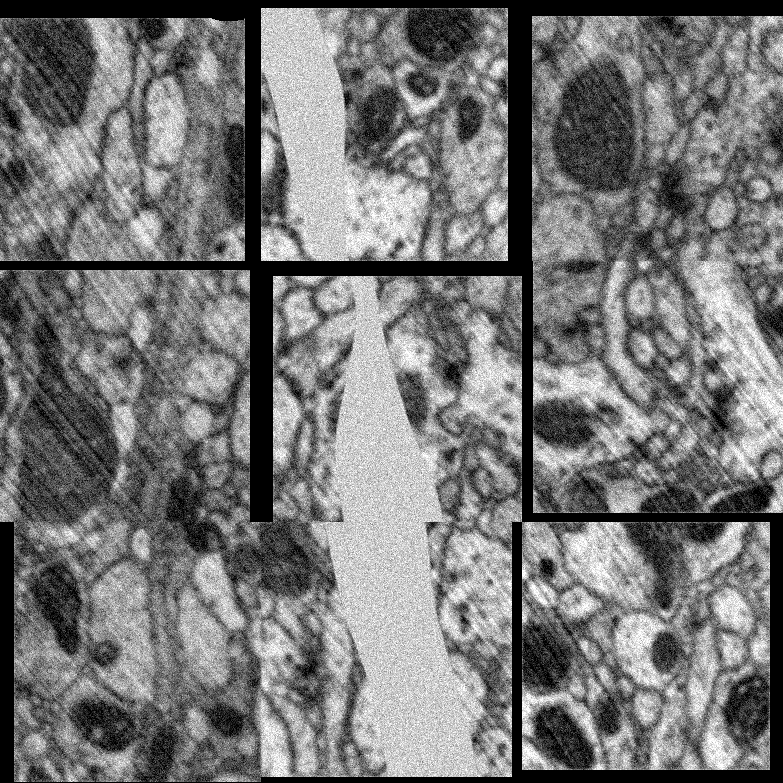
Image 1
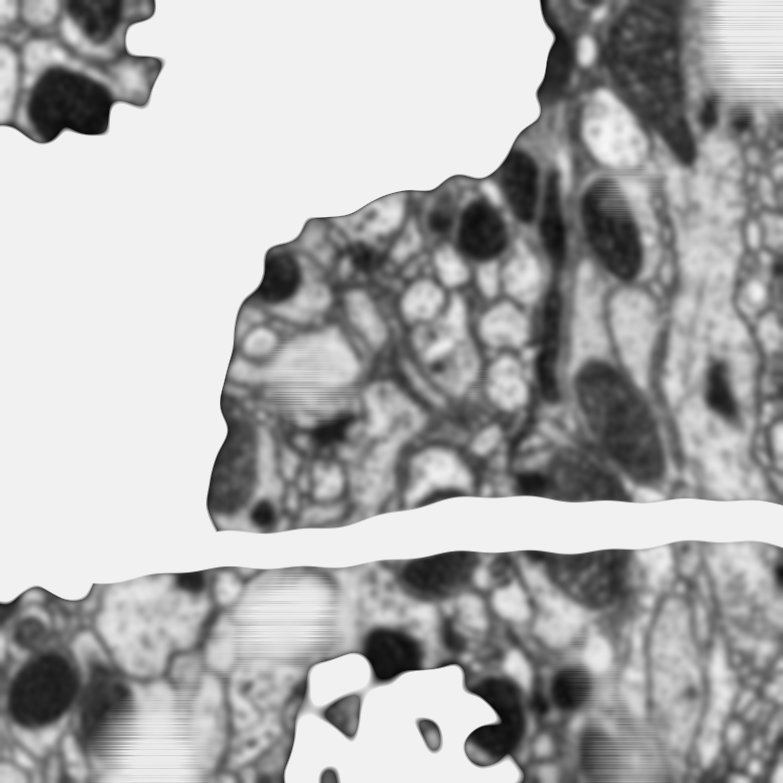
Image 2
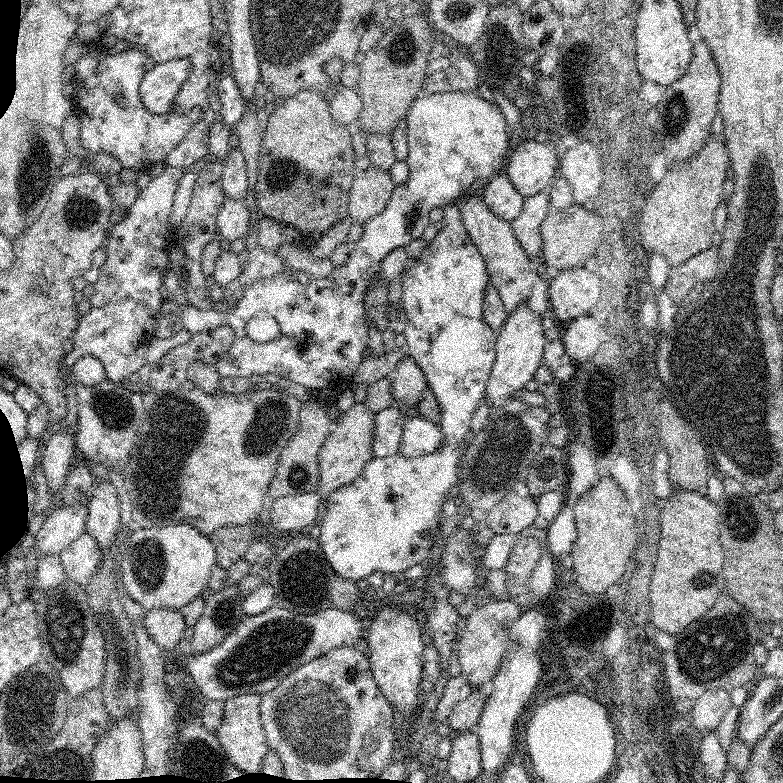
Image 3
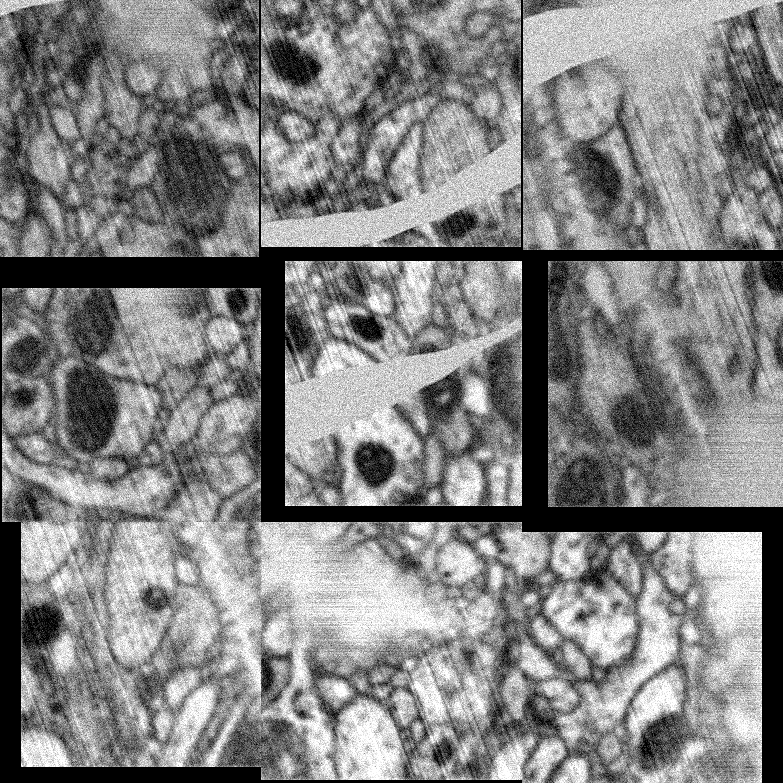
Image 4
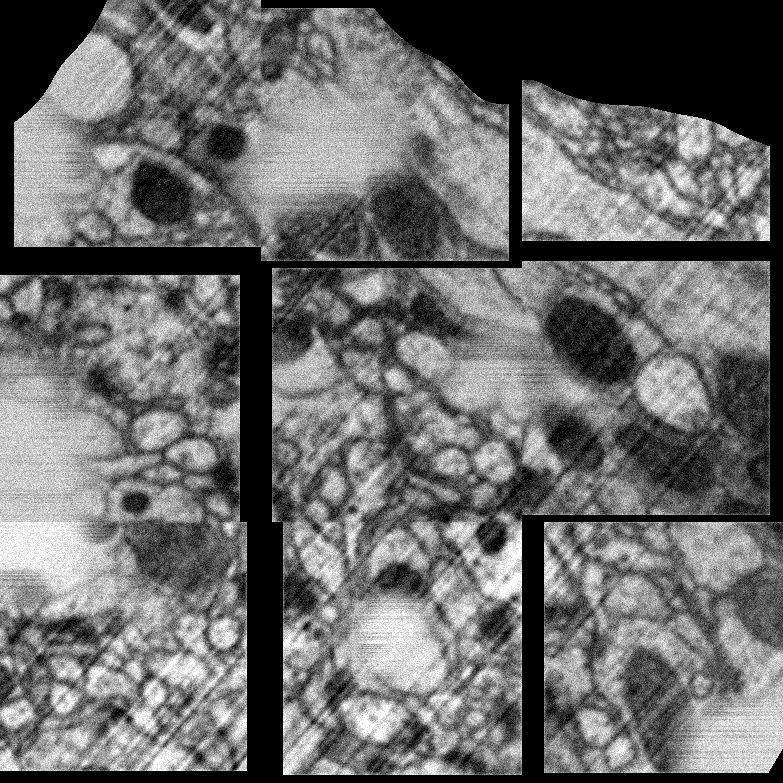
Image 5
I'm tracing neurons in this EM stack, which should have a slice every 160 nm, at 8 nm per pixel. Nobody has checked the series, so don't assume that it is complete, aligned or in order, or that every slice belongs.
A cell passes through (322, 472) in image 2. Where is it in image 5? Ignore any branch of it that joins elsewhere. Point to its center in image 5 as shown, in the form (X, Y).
(189, 454)

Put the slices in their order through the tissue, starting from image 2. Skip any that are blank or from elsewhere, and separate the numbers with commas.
2, 5, 4, 3, 1

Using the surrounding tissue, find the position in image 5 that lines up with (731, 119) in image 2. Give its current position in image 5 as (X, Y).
(747, 292)

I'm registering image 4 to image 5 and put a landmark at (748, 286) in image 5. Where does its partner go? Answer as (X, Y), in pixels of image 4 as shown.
(718, 89)

